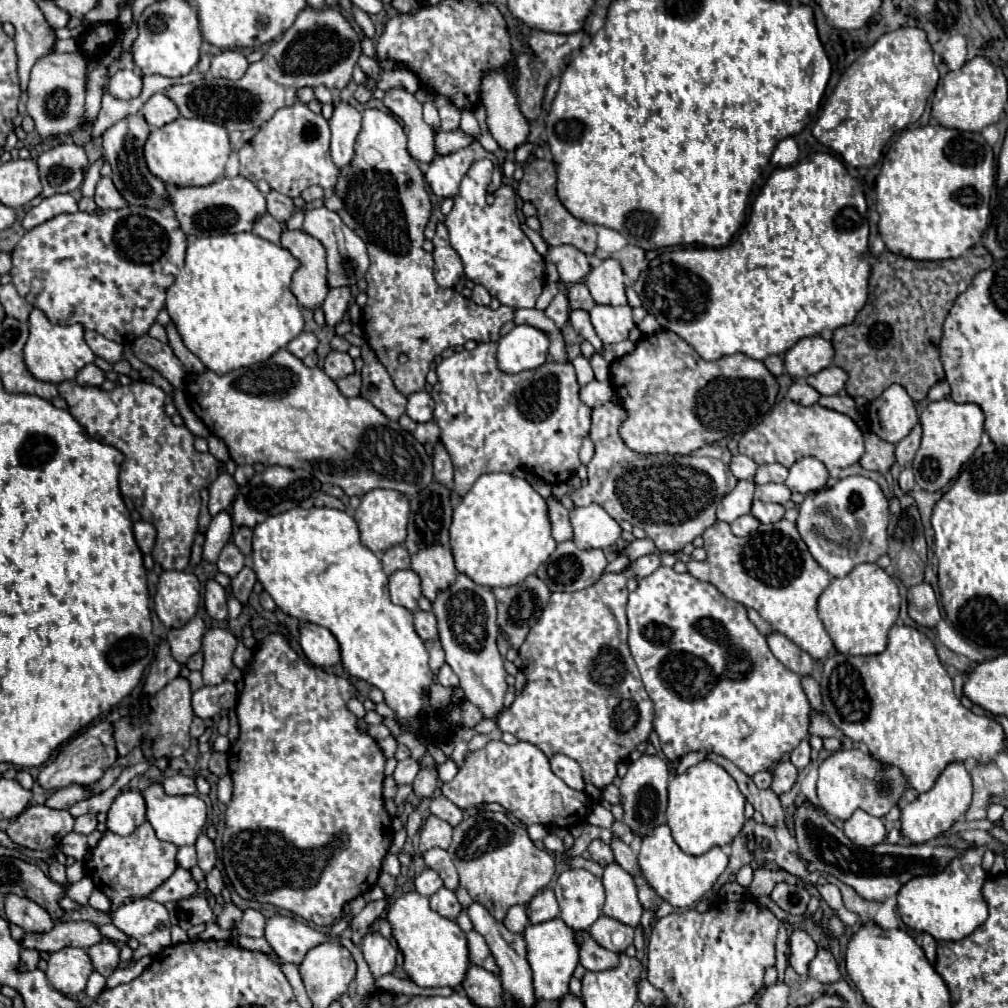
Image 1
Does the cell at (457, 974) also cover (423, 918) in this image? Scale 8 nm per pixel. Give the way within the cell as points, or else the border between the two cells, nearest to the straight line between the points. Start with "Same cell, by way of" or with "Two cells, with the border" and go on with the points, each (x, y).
Same cell, by way of (440, 945)

